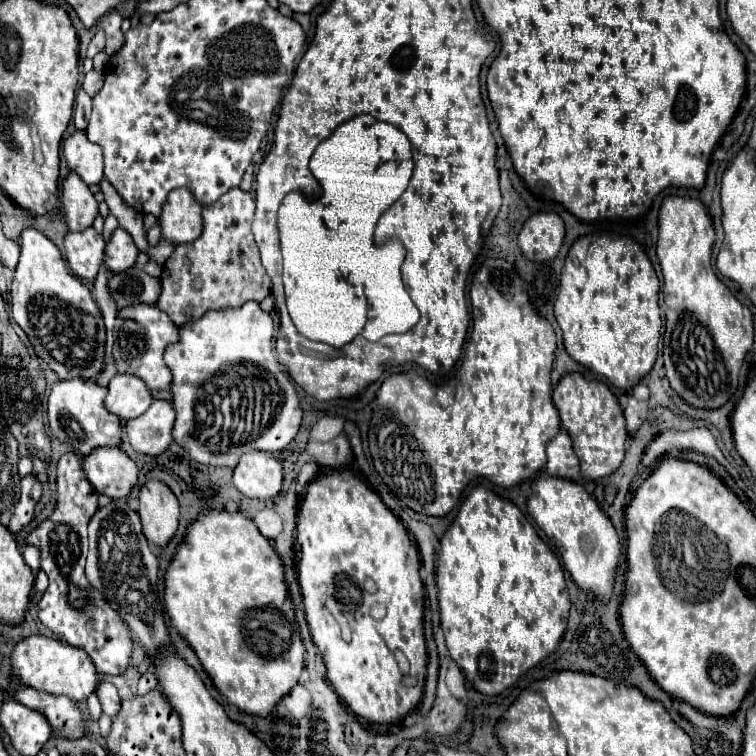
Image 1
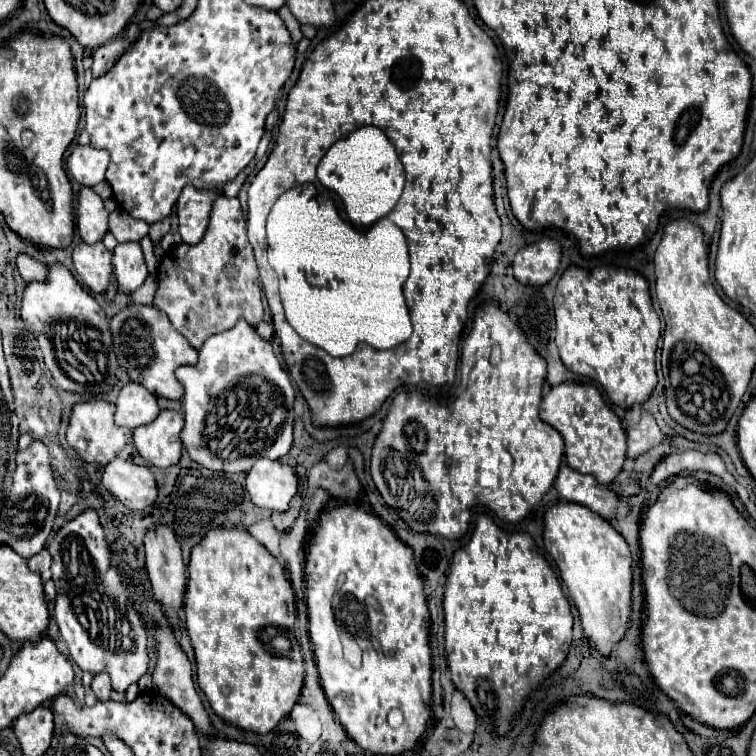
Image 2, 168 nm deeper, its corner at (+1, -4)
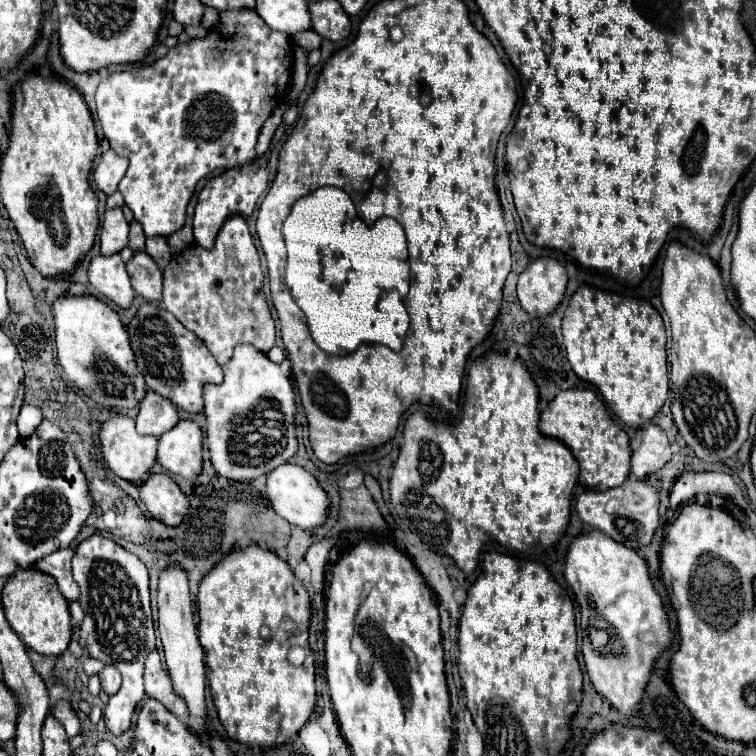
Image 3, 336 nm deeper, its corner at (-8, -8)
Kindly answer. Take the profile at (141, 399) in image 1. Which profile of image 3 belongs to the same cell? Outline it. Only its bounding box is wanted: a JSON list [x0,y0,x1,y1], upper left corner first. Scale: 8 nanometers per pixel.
[136,392,180,436]

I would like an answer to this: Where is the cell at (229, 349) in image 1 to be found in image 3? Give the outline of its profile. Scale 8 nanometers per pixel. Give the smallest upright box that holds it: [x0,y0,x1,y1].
[204,344,298,480]

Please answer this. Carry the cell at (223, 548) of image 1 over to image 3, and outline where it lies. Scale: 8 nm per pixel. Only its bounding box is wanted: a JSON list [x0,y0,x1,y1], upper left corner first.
[196,546,316,746]

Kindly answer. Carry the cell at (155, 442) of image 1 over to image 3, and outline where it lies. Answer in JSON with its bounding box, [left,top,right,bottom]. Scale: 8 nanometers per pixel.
[158,420,202,480]

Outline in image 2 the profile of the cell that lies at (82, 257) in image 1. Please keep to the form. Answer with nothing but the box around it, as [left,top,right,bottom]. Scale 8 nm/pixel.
[73,242,111,294]

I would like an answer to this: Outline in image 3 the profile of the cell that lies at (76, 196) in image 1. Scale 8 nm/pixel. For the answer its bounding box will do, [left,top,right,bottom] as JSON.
[100,208,128,254]

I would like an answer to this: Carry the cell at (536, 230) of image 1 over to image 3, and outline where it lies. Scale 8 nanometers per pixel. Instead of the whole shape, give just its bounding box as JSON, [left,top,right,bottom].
[518,258,566,320]

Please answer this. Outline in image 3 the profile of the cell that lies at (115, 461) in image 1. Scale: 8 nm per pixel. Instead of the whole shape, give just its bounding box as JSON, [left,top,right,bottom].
[138,474,190,526]

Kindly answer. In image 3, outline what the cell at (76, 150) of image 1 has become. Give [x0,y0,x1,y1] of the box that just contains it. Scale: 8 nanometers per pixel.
[94,150,128,194]

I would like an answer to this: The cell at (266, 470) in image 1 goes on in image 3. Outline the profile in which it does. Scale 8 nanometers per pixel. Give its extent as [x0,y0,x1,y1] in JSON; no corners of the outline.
[268,464,330,530]

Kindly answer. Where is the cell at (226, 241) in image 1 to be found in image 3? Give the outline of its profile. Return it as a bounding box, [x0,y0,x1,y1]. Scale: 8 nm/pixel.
[162,216,276,364]

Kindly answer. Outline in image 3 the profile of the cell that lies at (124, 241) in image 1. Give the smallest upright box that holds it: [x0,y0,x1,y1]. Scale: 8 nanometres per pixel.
[126,252,162,302]

